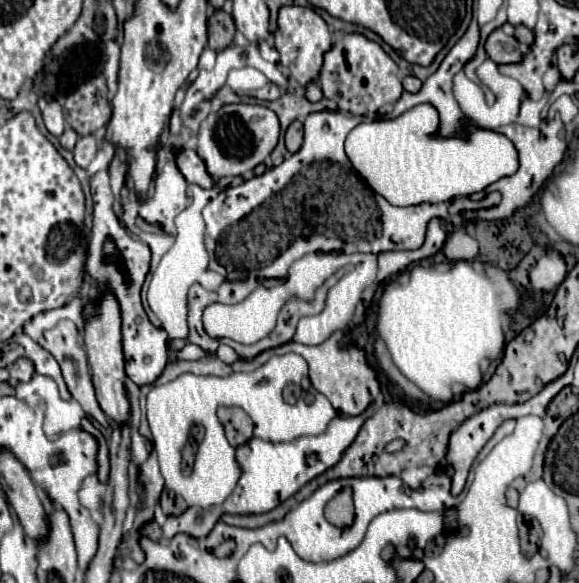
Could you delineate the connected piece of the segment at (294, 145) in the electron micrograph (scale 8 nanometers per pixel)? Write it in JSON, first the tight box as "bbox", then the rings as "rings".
{"bbox":[286,121,304,153],"rings":[[[294,121],[286,131],[286,149],[290,153],[296,153],[302,147],[304,141],[304,125],[300,121]]]}

